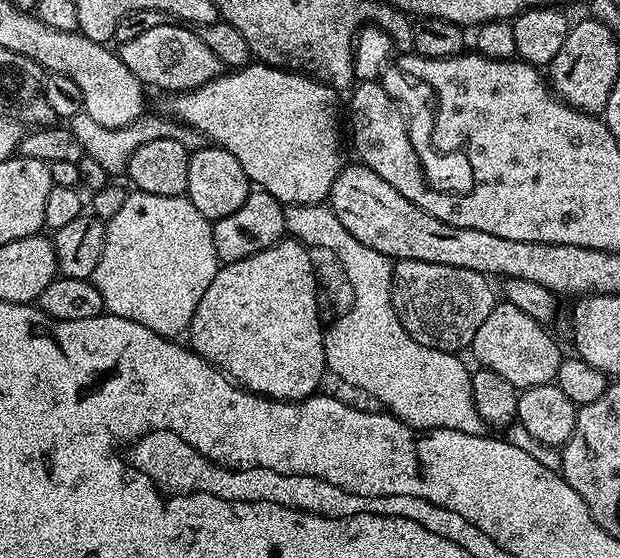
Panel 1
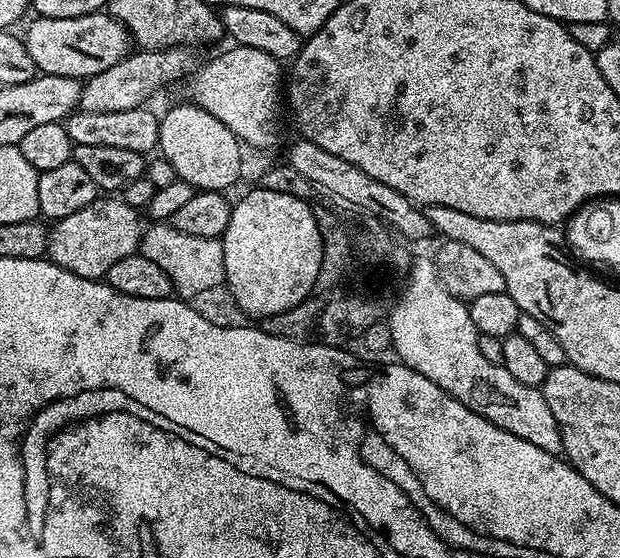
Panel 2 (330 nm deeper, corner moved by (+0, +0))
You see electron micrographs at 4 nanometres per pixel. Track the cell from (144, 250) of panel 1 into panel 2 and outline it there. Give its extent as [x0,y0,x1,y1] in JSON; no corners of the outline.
[140,222,224,298]

